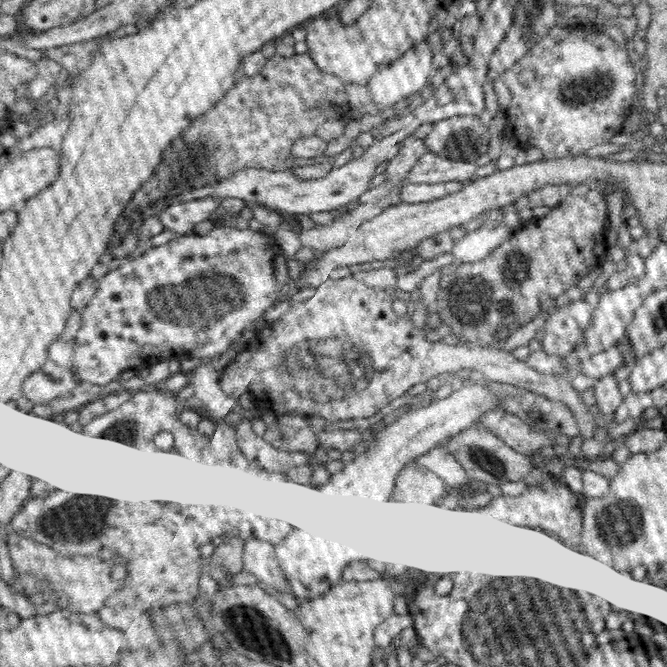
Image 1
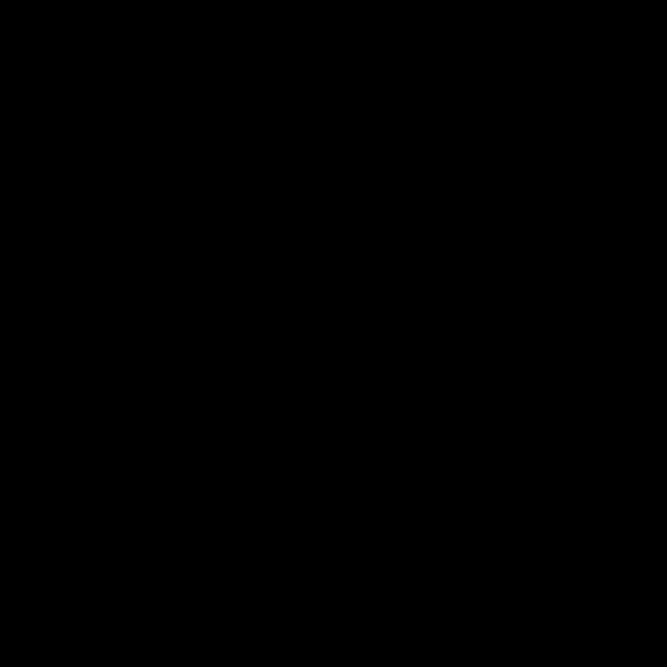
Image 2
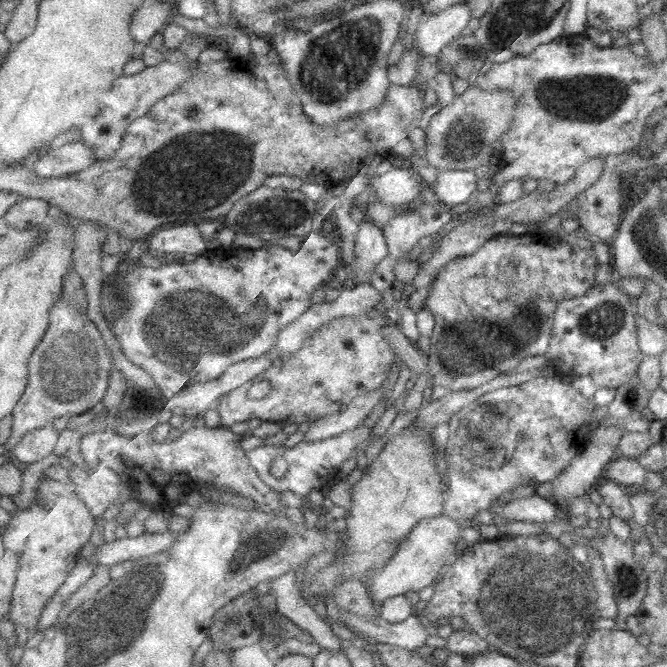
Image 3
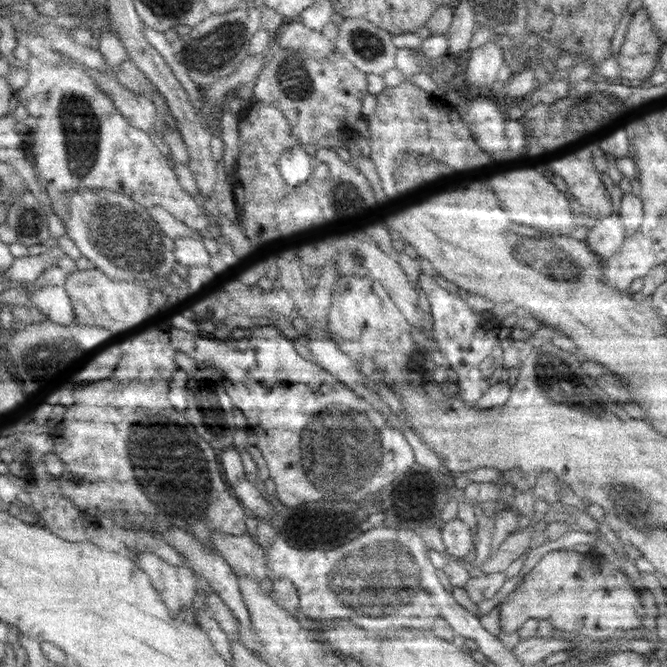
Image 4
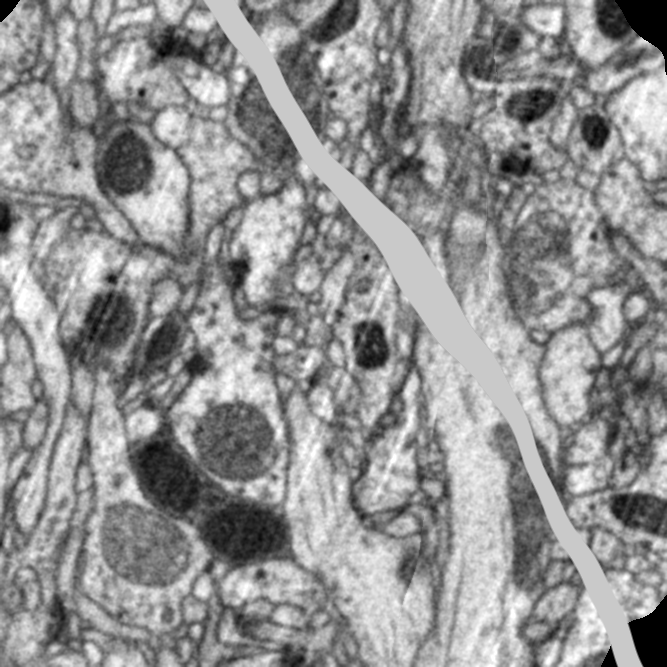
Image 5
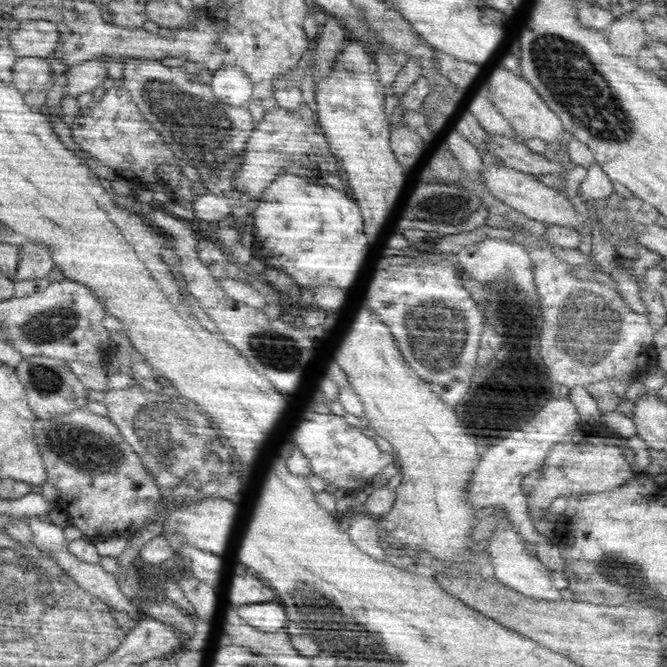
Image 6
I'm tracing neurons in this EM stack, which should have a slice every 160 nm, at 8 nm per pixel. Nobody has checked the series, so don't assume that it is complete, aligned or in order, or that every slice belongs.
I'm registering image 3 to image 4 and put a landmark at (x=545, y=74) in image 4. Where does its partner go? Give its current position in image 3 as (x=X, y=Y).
(x=595, y=559)

